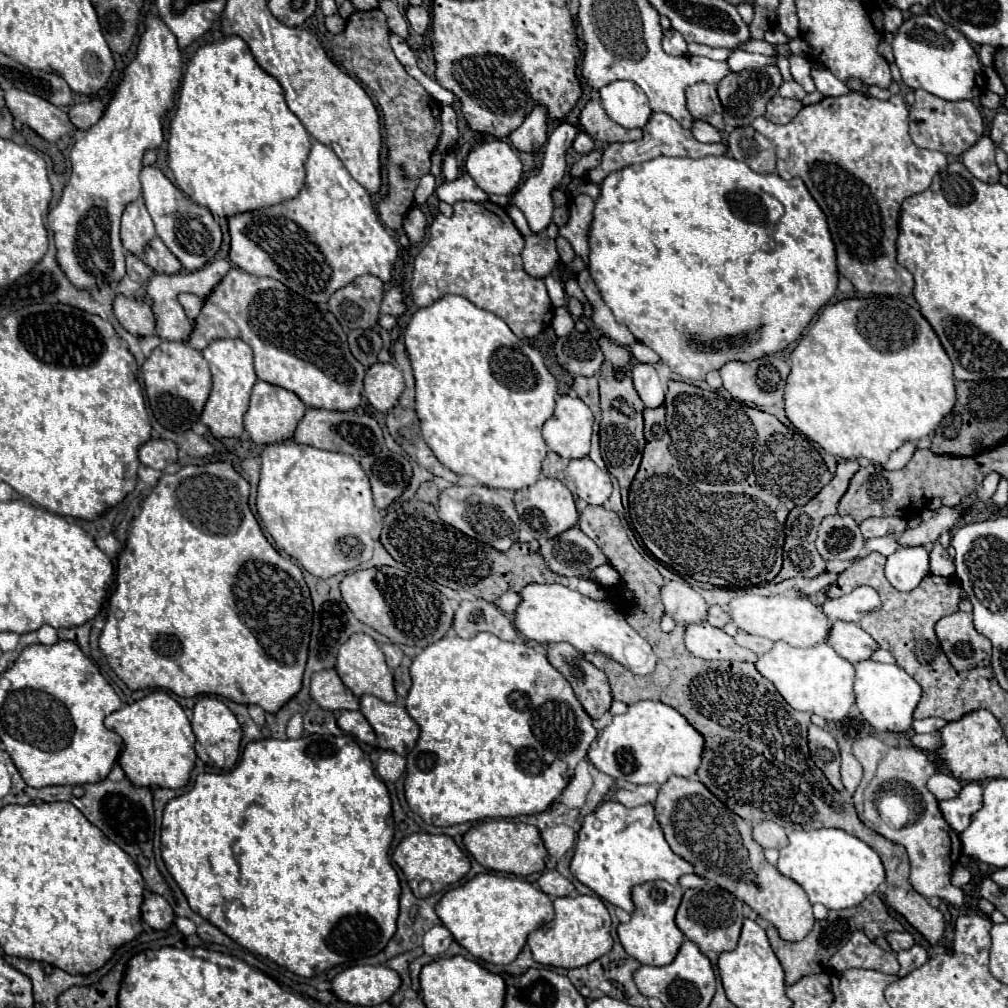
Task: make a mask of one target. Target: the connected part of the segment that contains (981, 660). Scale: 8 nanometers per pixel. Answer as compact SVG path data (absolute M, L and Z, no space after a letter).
M953 613L937 621L937 639L957 671L991 665L991 643L973 627L971 613Z

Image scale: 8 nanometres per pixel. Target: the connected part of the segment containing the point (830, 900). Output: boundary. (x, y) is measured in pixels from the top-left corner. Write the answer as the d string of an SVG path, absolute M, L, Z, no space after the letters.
M843 829L793 831L789 845L779 851L777 871L799 883L809 895L811 905L821 903L827 909L845 909L859 905L867 895L875 893L885 881L885 871L879 855L855 835Z

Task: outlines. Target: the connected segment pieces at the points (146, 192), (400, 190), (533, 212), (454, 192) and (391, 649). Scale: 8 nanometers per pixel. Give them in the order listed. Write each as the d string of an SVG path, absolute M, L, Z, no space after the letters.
M155 165L143 167L139 179L143 185L143 200L155 223L157 235L167 245L167 249L179 259L179 263L187 271L195 271L203 267L209 259L213 259L221 247L221 229L219 223L213 219L211 211L207 207L193 203Z
M381 9L351 13L345 29L333 37L331 51L335 63L341 63L349 73L355 73L357 79L373 91L383 111L391 165L387 165L389 195L385 203L379 203L379 215L389 229L399 229L413 205L413 193L419 179L431 169L431 153L441 135L441 107L395 57L389 45L389 27Z
M561 123L551 135L549 135L549 141L547 141L547 149L545 149L545 159L543 159L543 167L539 169L537 175L529 177L523 187L519 187L519 191L511 197L511 205L519 207L525 217L527 217L527 223L529 223L529 229L533 233L541 233L547 229L547 225L551 223L553 219L553 197L551 197L551 191L559 185L559 181L563 179L565 175L565 151L571 147L573 139L577 135L577 127L575 125L569 125L569 123Z
M463 173L461 177L457 177L455 181L451 183L443 183L439 189L437 189L437 195L441 201L445 203L455 203L455 201L485 201L487 199L487 193L483 189L477 187L477 183L467 175Z
M385 643L385 645L381 645L381 649L383 649L383 653L385 653L387 665L389 665L391 669L399 667L399 663L401 663L401 659L403 659L403 651L401 651L397 645L393 645L393 643Z

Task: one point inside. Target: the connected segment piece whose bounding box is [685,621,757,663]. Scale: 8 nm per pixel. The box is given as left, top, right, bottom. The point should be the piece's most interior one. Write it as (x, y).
(704, 641)

